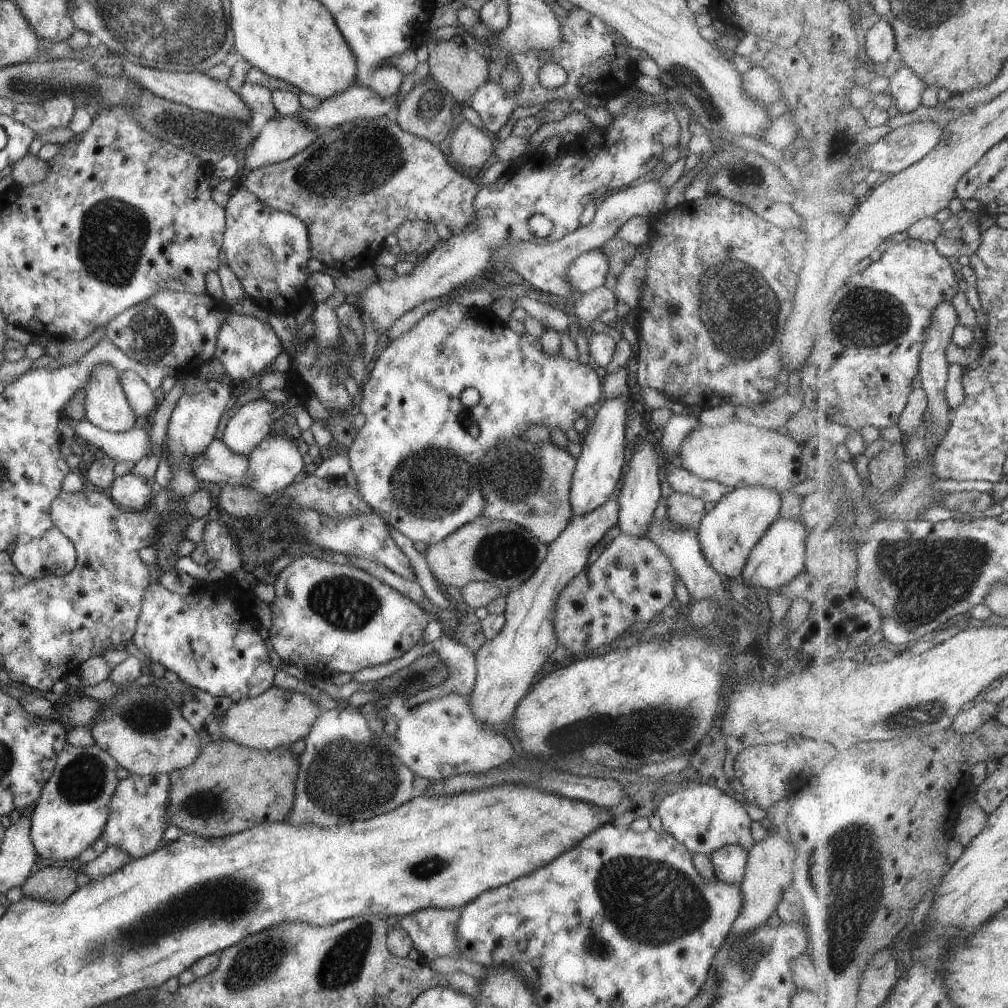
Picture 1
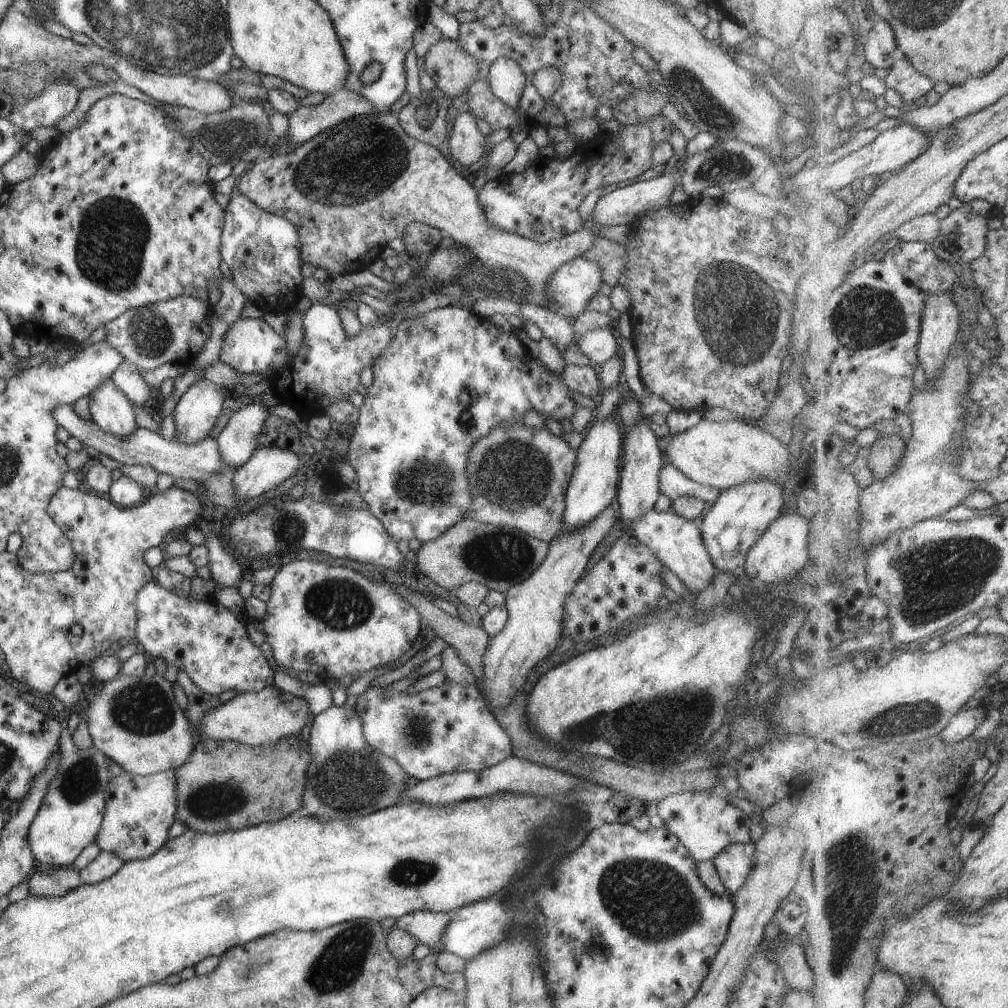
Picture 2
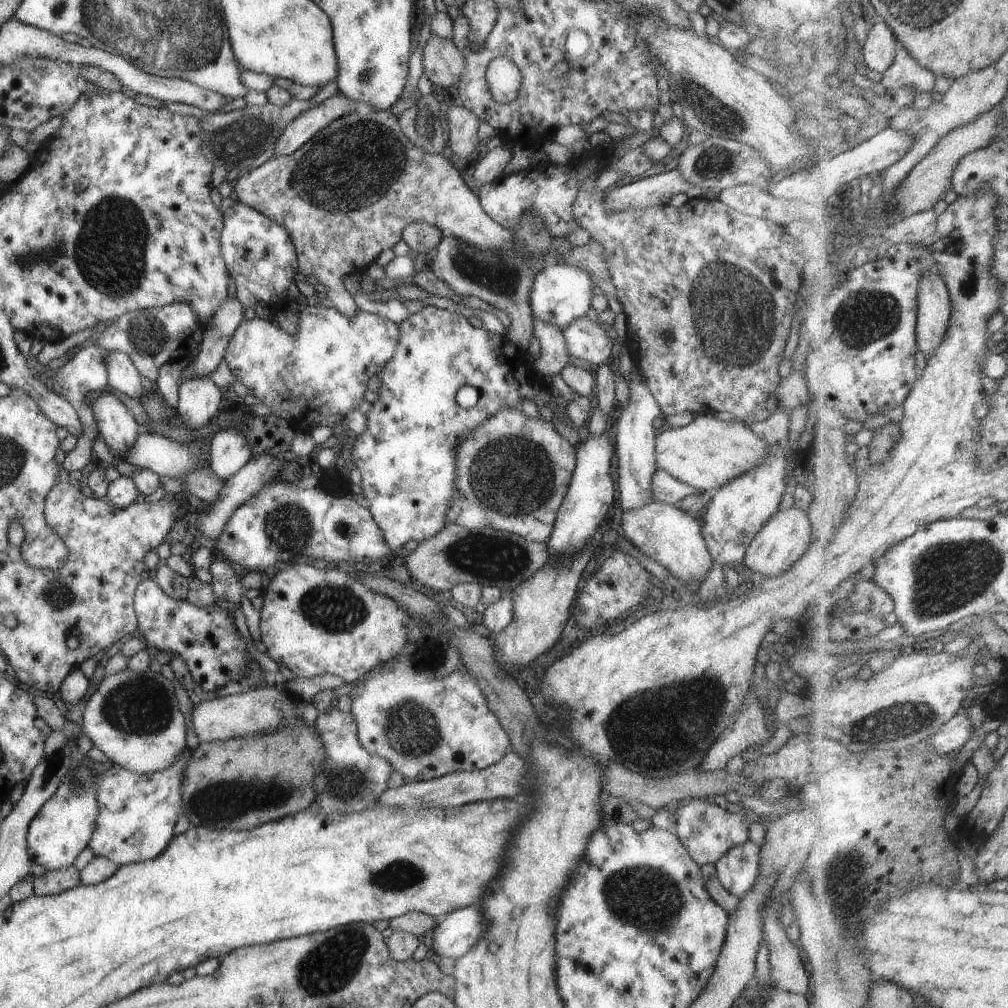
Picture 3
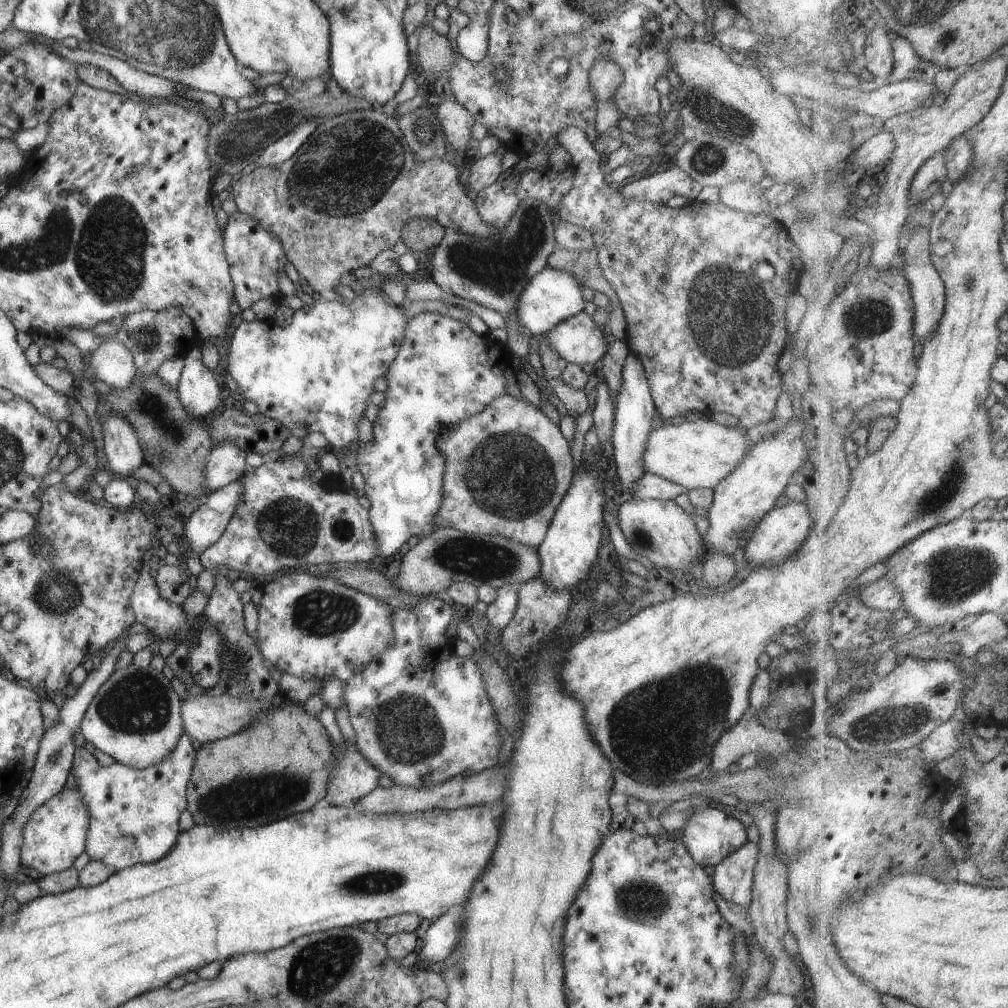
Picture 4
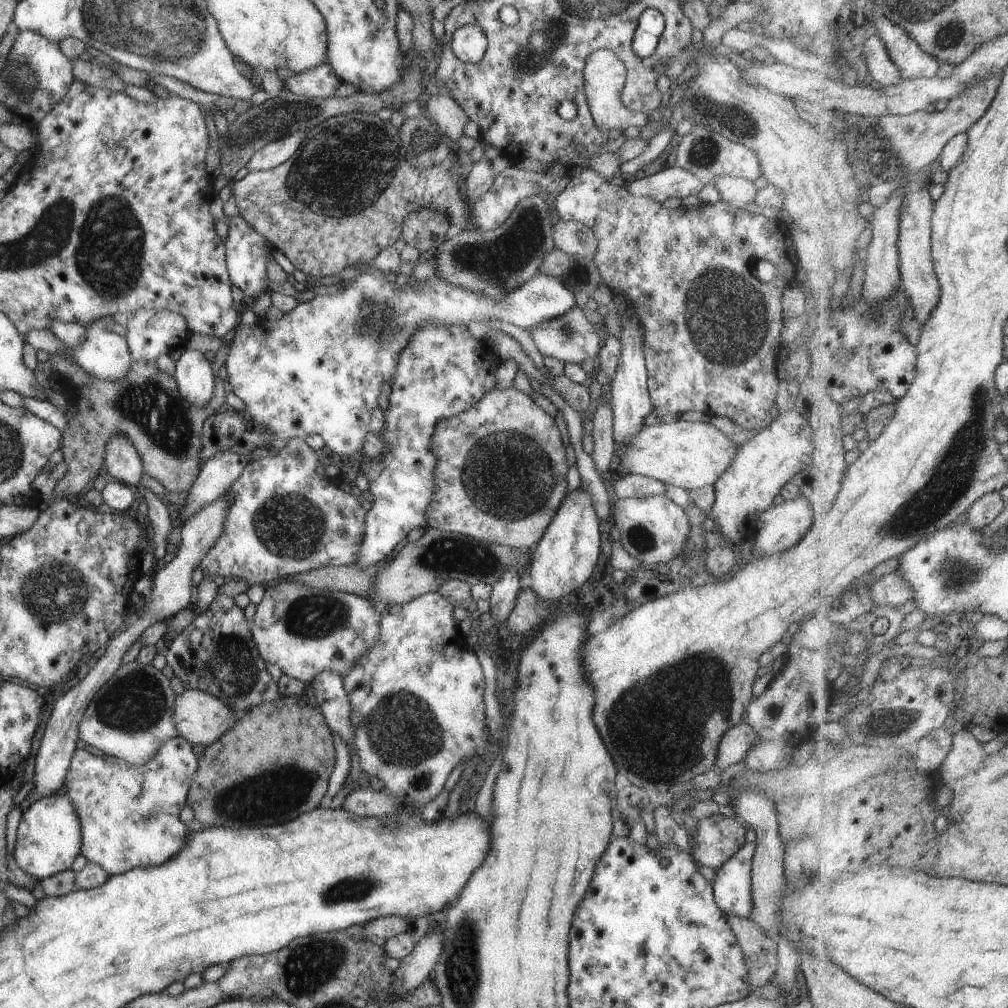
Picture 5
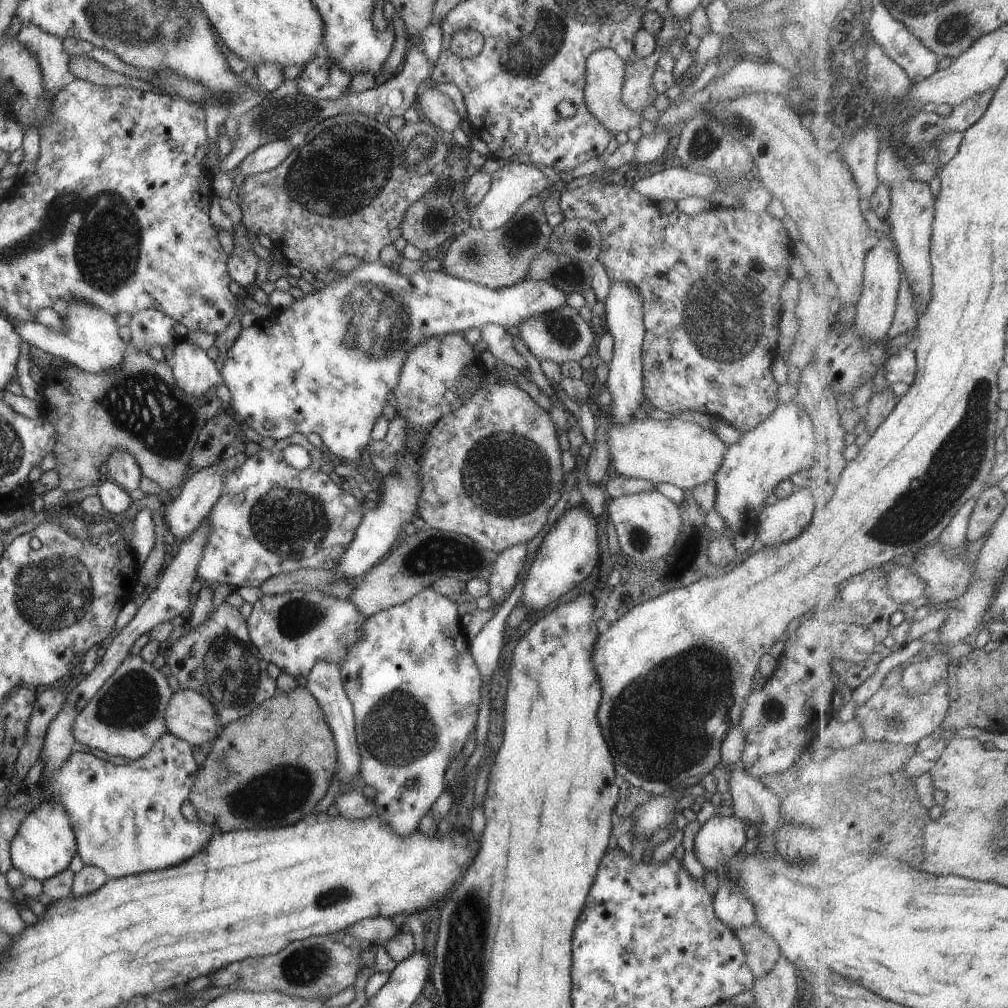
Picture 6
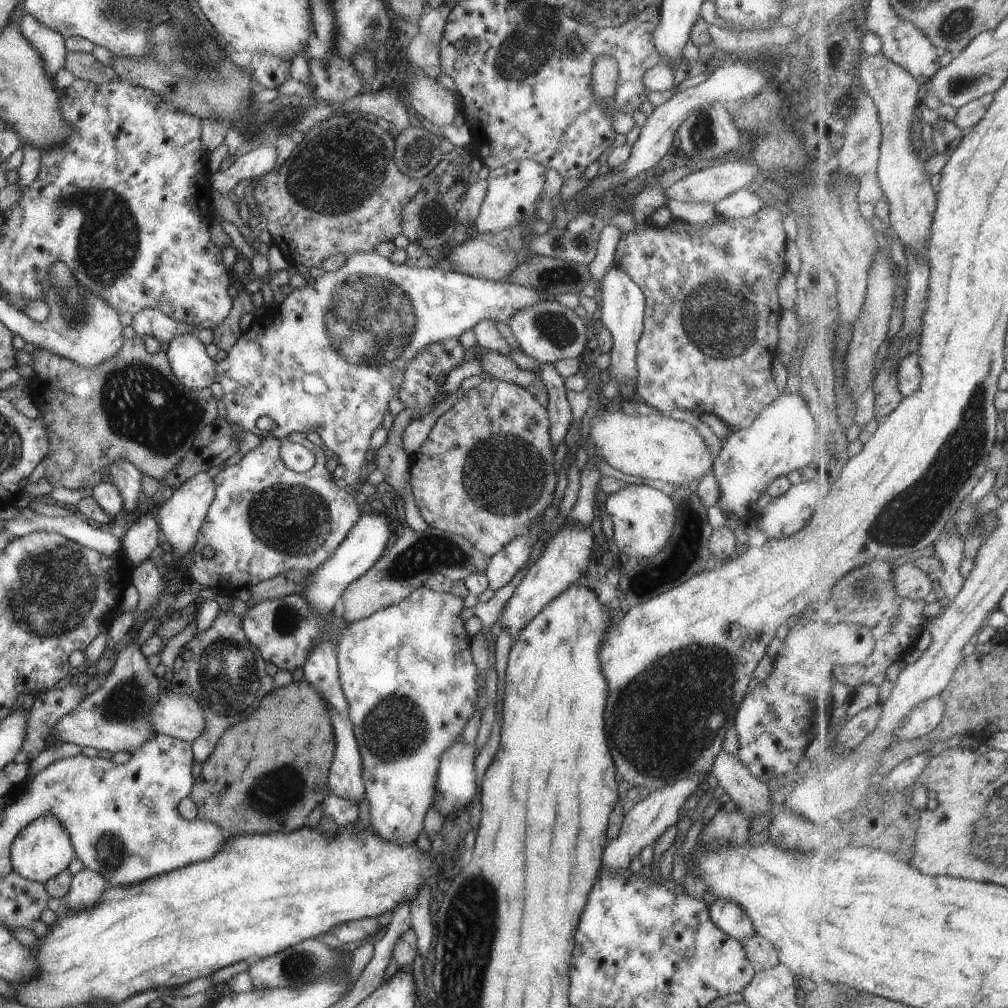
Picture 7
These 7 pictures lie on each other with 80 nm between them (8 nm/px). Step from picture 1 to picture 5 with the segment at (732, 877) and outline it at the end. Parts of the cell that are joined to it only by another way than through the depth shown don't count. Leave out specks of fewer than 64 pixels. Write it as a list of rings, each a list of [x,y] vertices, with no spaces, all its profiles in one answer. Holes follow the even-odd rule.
[[[744,843],[715,869],[712,900],[723,916],[750,918],[750,864],[753,853],[754,844]]]

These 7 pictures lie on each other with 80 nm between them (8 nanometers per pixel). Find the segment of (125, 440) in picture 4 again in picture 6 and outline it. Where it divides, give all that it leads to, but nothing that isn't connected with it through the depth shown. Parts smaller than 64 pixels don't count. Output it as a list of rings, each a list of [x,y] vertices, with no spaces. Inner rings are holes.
[[[113,449],[106,458],[107,476],[127,492],[138,487],[141,471],[135,459],[123,449]]]

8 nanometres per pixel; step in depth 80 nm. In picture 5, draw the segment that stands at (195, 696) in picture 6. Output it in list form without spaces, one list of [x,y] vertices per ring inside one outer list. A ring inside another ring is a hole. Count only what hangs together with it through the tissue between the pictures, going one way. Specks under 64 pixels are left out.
[[[183,689],[174,698],[172,721],[176,734],[191,744],[212,743],[237,720],[217,697],[197,689]]]

